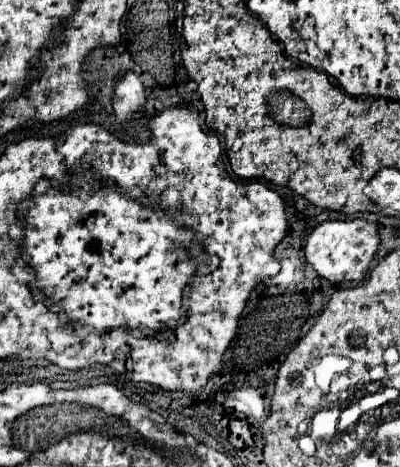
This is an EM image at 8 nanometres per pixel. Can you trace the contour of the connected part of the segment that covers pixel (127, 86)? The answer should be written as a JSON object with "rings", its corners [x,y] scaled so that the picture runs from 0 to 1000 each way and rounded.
{"rings":[[[315,152],[295,169],[280,203],[280,225],[295,263],[315,263],[340,233],[360,233],[360,221],[365,221],[365,199],[355,173],[345,169],[340,156]]]}

